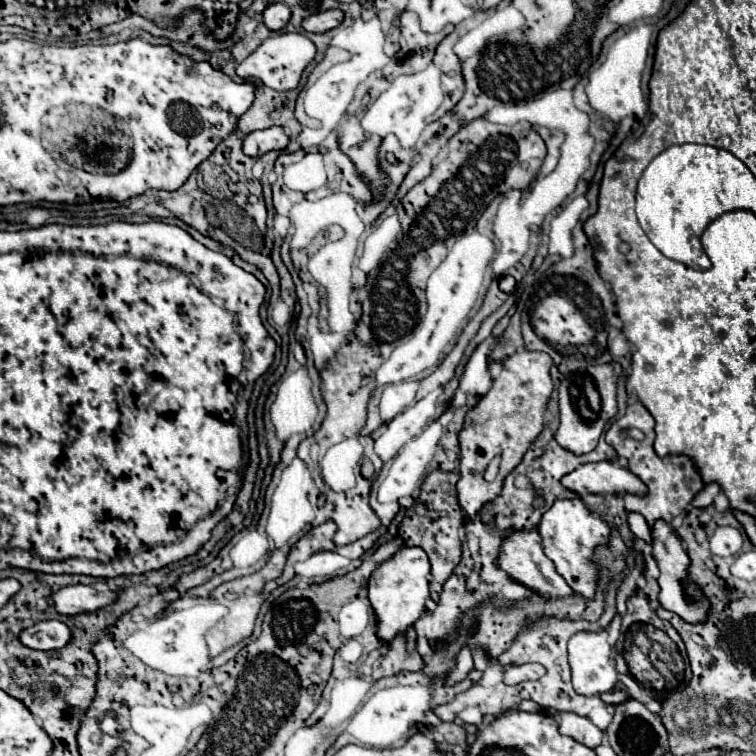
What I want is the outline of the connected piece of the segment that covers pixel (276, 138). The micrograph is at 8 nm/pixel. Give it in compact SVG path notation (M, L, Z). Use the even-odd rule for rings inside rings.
M269 127L263 131L253 131L243 139L243 153L249 157L259 157L269 151L283 151L289 137L281 127Z

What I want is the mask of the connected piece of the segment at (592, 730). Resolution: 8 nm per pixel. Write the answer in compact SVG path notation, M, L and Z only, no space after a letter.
M561 713L559 717L559 733L565 737L575 739L577 743L595 749L603 741L603 731L599 731L589 719L583 719L579 715L571 713Z

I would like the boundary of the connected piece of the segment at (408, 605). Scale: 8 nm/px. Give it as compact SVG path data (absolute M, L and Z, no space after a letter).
M405 547L389 561L373 571L369 579L369 601L377 619L377 639L391 643L397 635L405 633L423 613L429 599L429 559L419 547Z

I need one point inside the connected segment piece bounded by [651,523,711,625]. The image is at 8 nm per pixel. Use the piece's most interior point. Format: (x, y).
(678, 594)

